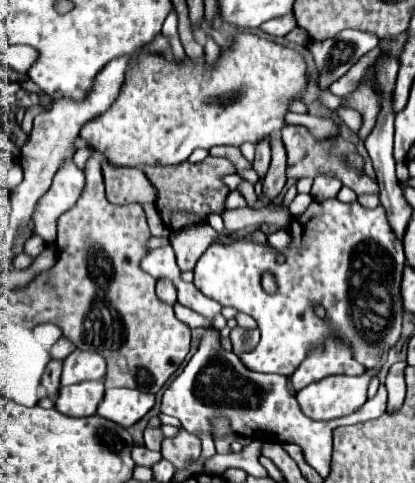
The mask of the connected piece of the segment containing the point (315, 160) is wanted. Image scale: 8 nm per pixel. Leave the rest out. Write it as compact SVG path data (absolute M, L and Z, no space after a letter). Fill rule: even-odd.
M285 126L283 130L283 144L287 150L287 178L303 178L311 176L315 178L317 174L333 174L337 176L345 186L349 186L357 196L361 194L379 194L379 184L377 180L369 178L367 174L359 174L361 170L355 170L349 166L347 156L355 154L355 146L341 136L333 136L327 140L317 140L305 126Z

